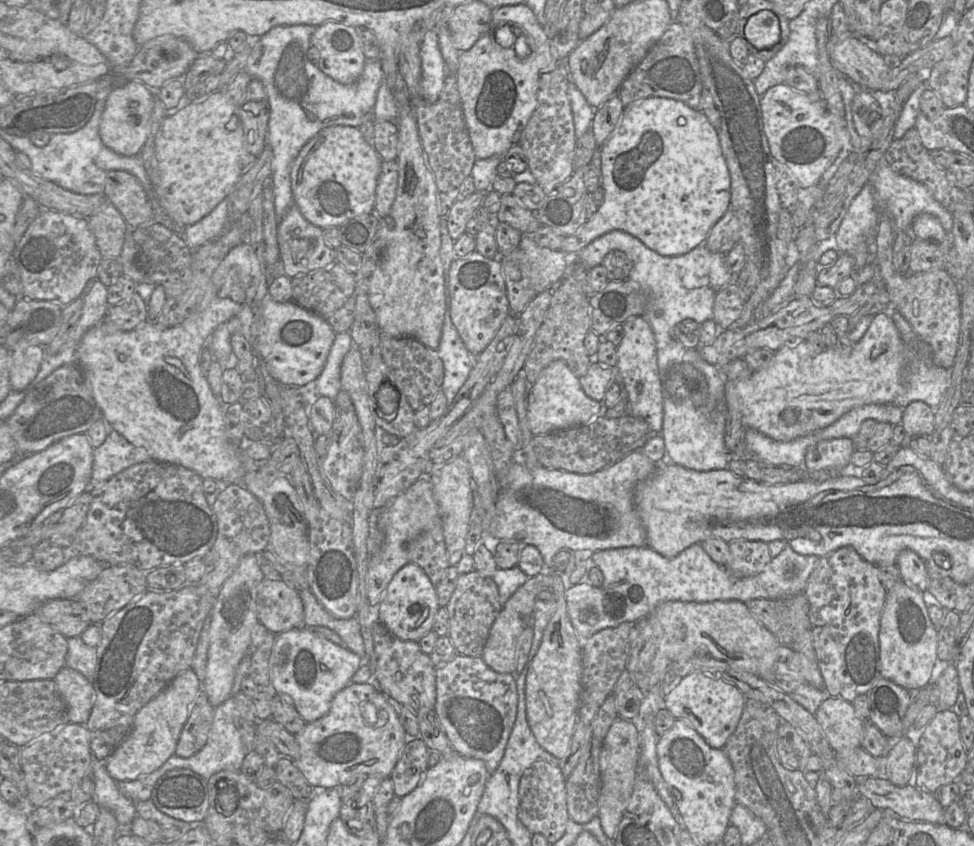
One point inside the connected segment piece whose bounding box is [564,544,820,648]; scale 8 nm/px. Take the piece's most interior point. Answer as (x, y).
(636, 580)

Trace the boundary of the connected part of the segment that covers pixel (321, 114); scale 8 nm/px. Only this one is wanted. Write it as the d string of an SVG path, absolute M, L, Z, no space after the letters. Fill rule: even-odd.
M310 25L275 26L260 36L246 62L245 71L259 79L266 90L270 116L267 145L272 149L273 161L270 181L278 222L292 205L293 192L290 173L292 163L302 147L321 129L333 125L359 127L362 117L372 113L377 91L383 81L380 60L367 60L362 75L352 84L341 84L313 65L307 51L316 27Z

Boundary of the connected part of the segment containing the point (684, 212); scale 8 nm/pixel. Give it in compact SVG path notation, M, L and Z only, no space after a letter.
M649 97L628 105L624 108L615 131L599 149L601 156L601 185L605 190L604 202L576 233L563 239L560 250L565 254L578 253L598 237L613 230L620 230L636 237L646 247L661 256L674 257L684 255L703 245L714 224L730 209L730 175L722 154L717 132L704 113L699 109L689 107L682 101L663 97Z

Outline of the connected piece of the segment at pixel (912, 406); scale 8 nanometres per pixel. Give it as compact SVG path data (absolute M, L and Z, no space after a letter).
M922 401L911 402L903 409L901 424L909 438L933 434L936 429L934 410Z

